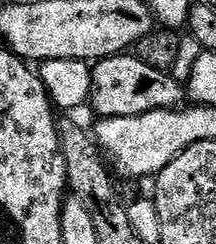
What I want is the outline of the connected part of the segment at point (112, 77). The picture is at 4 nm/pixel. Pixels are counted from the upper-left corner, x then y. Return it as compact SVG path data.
M137 54L104 58L91 67L90 74L91 90L88 104L99 112L99 117L128 118L136 114L148 114L152 110L183 107L184 84L172 75L148 66Z

